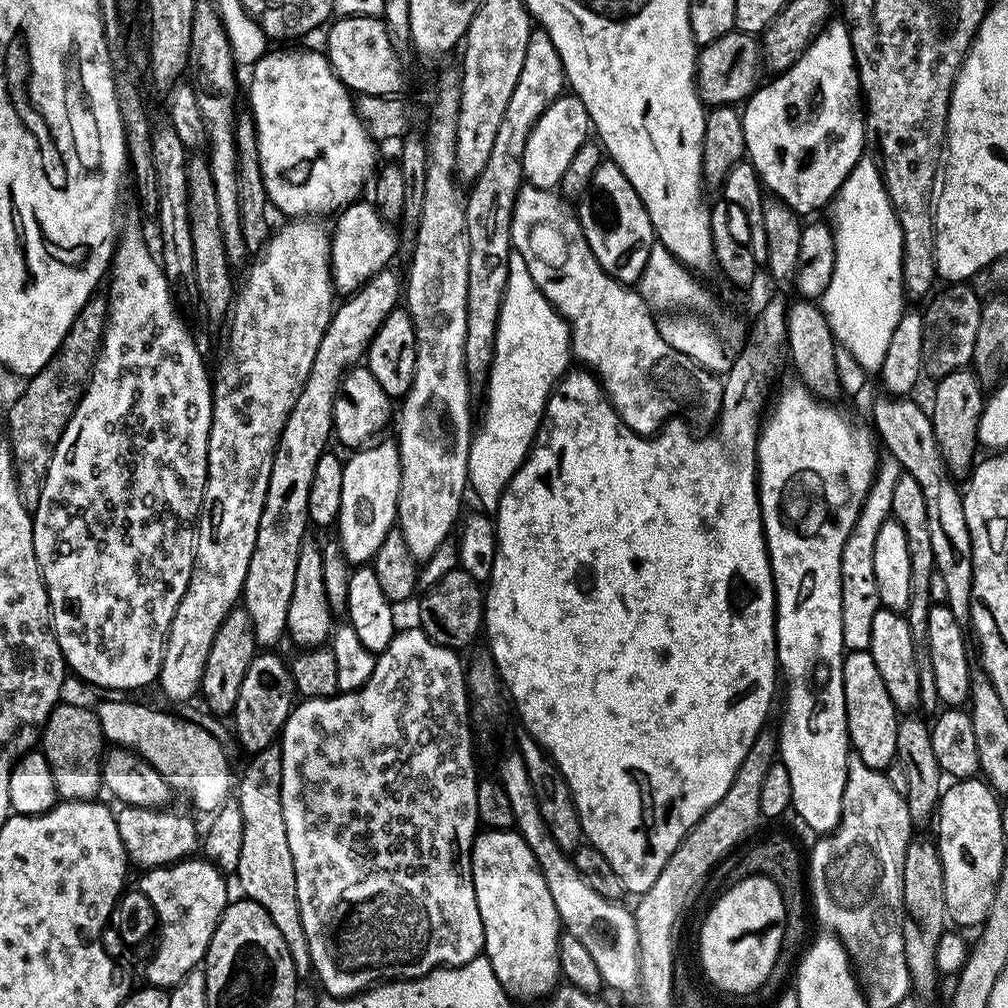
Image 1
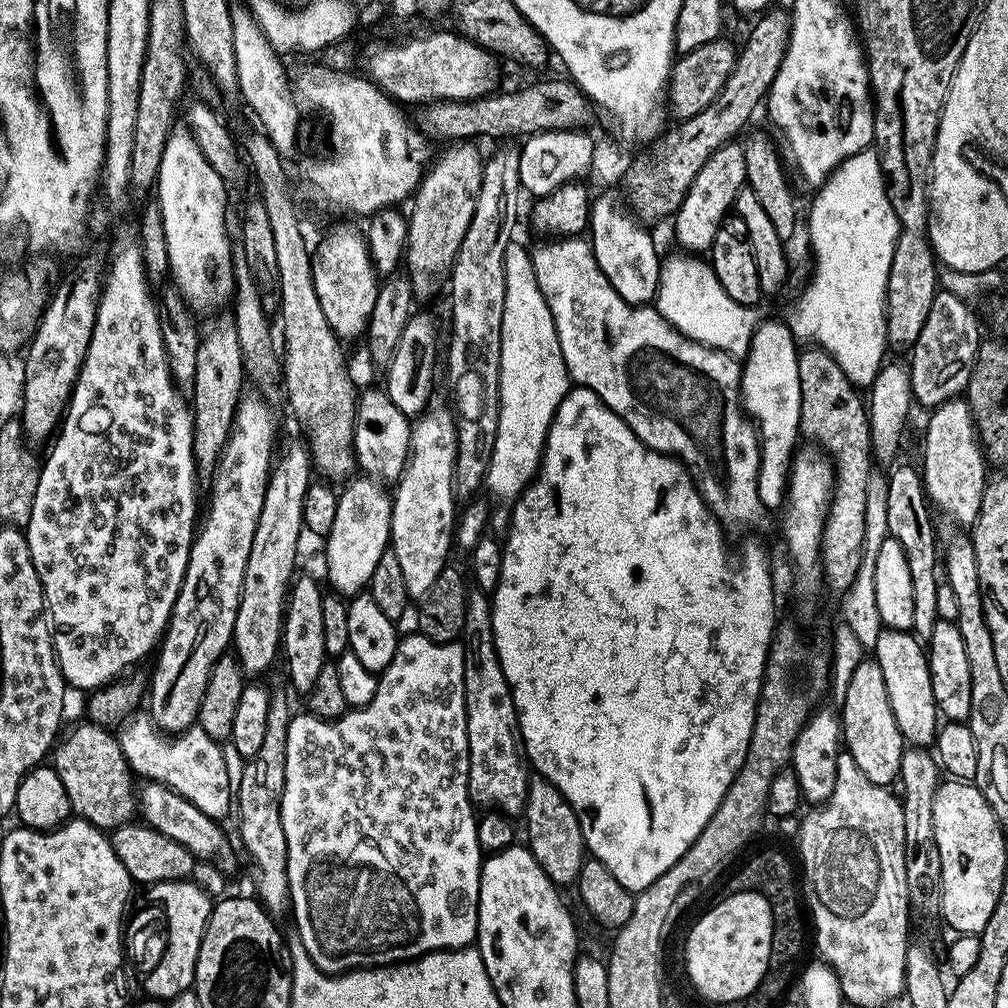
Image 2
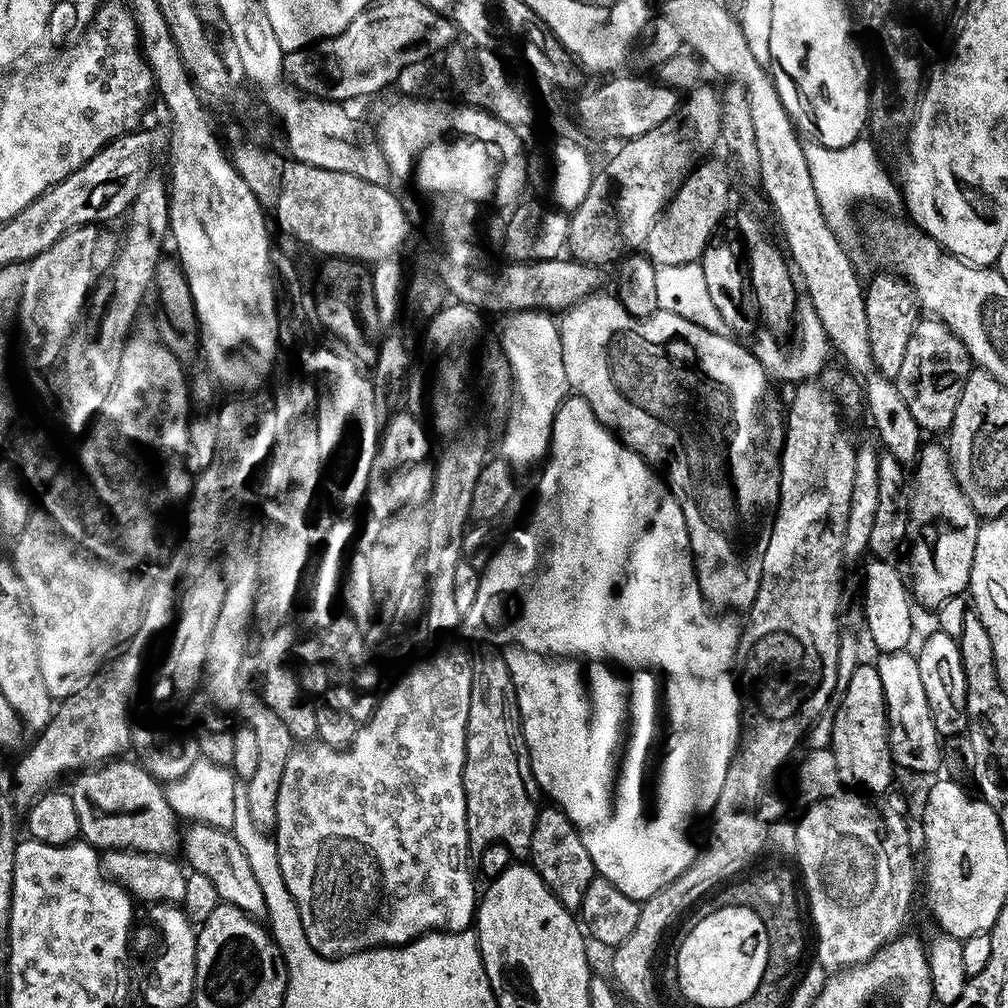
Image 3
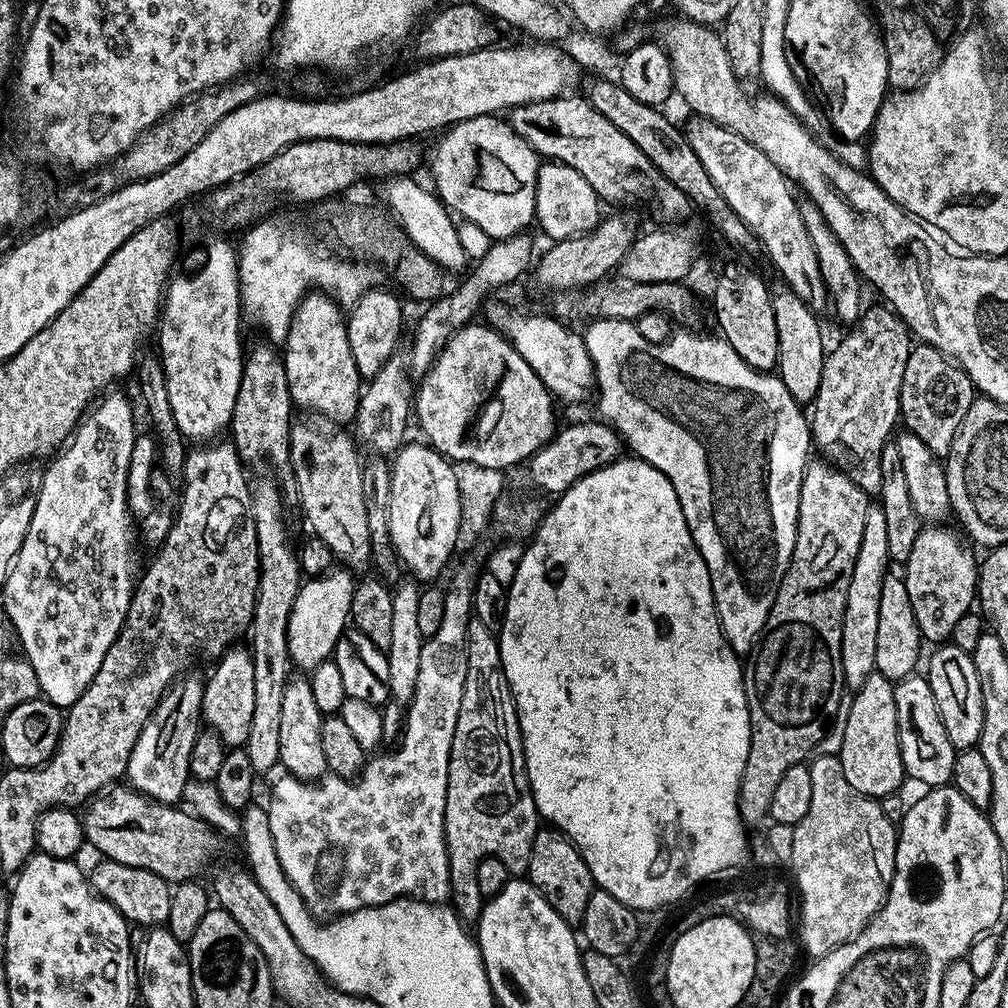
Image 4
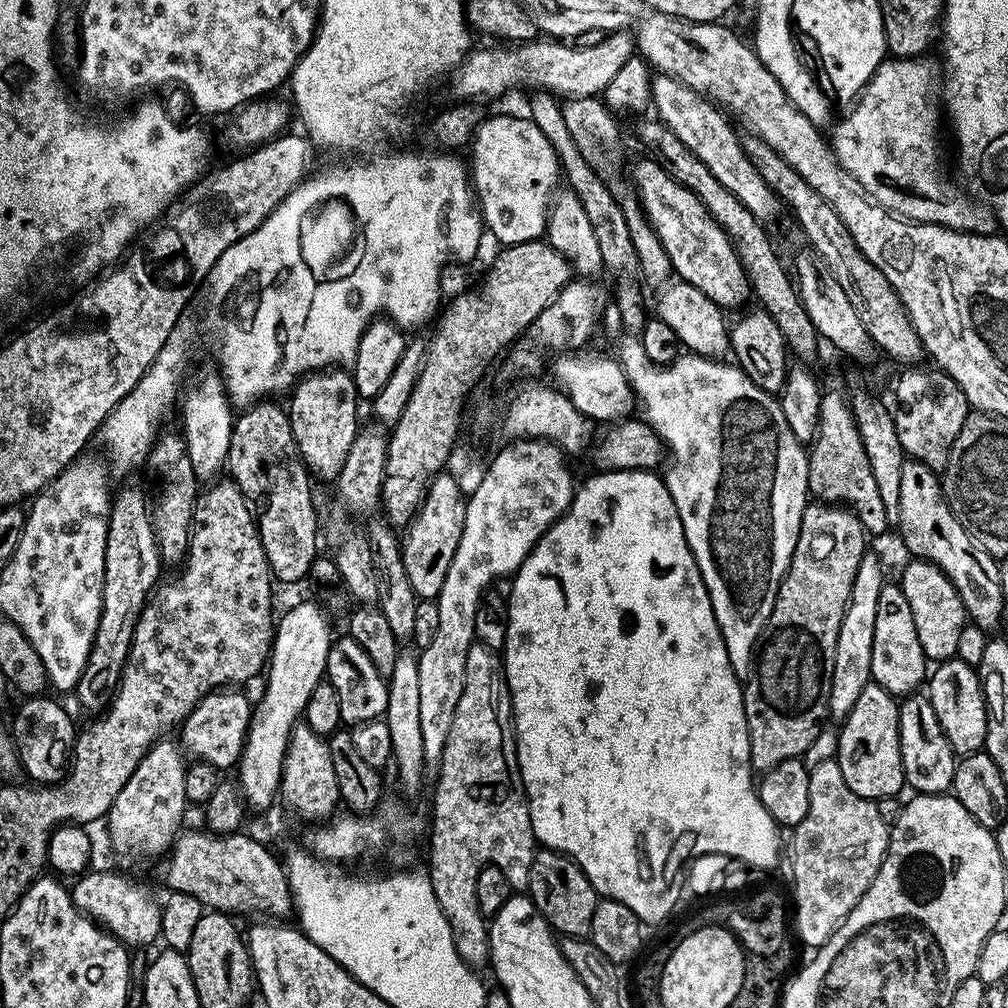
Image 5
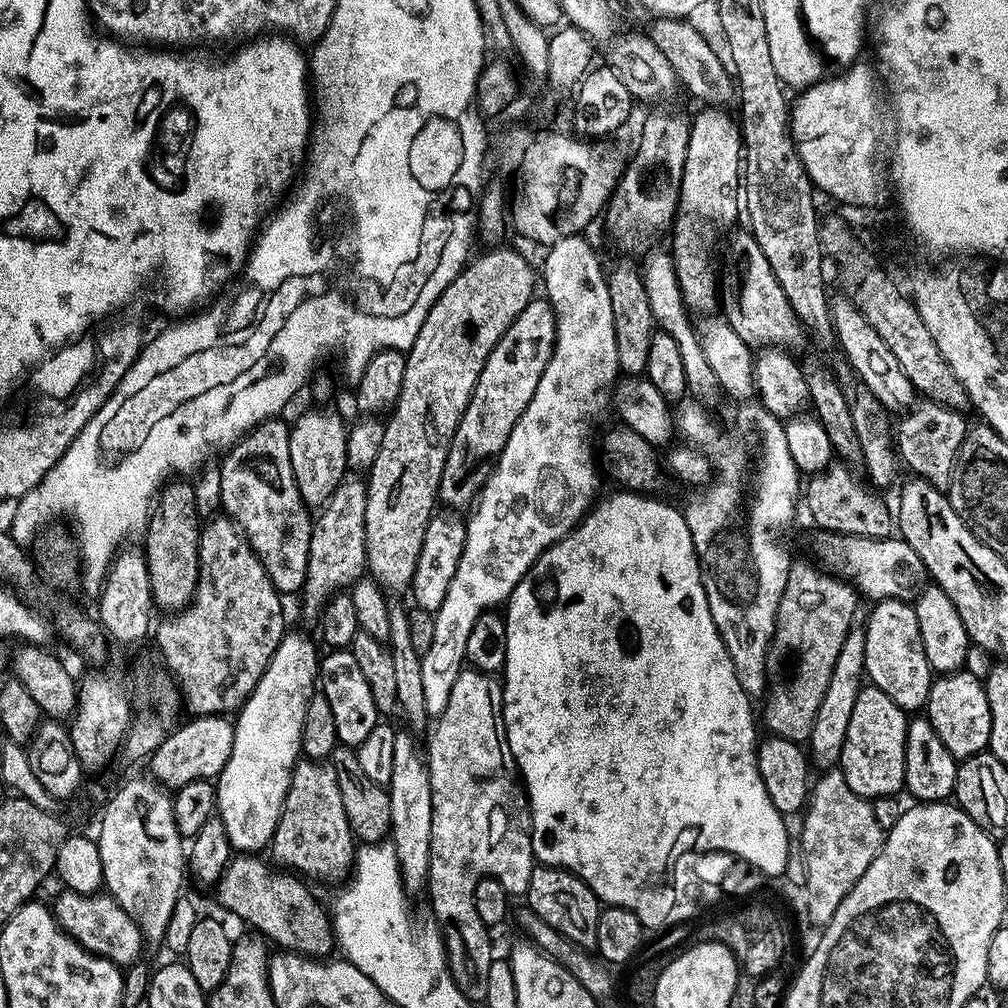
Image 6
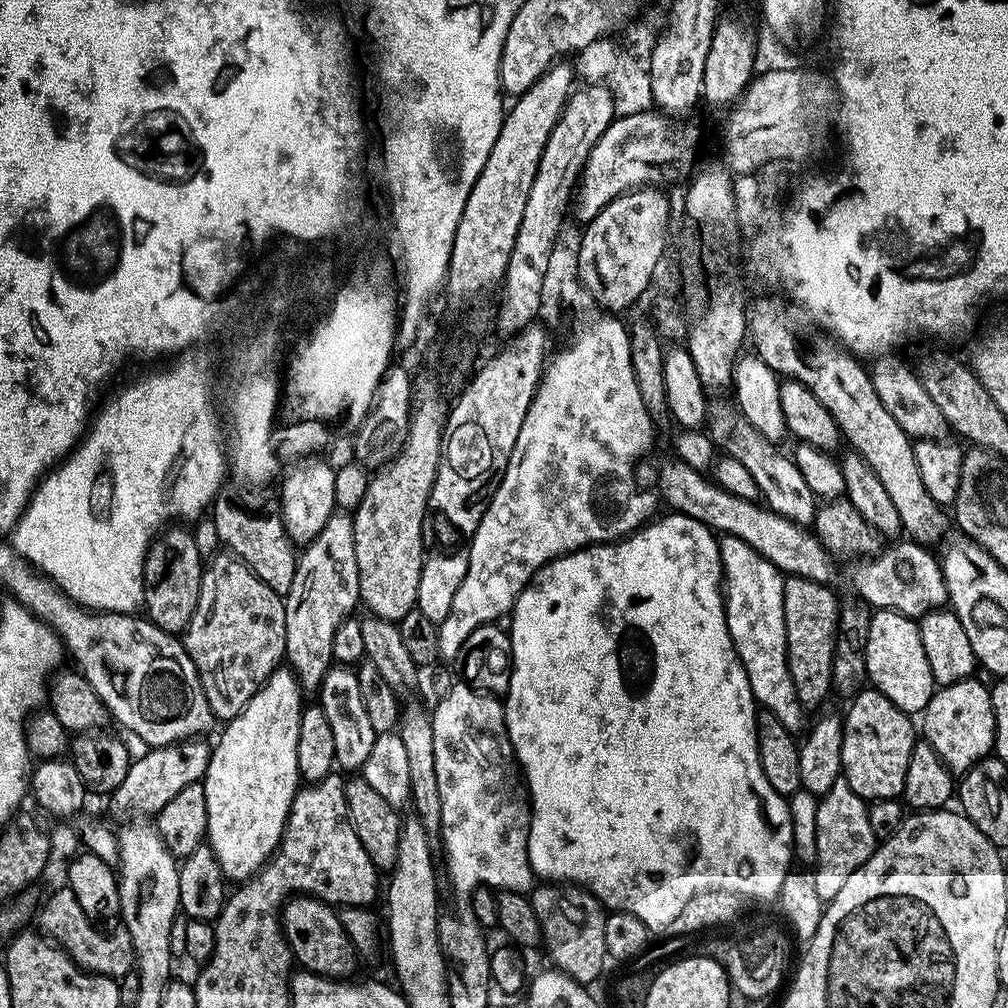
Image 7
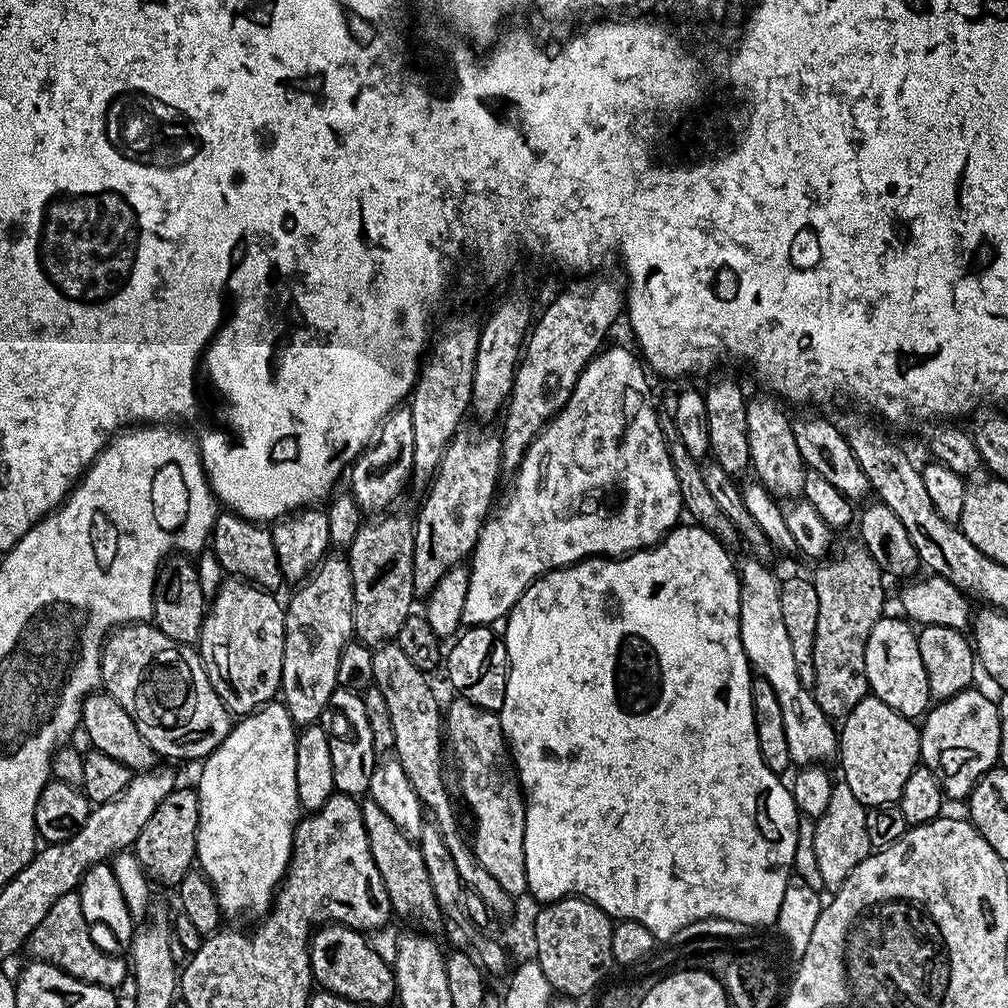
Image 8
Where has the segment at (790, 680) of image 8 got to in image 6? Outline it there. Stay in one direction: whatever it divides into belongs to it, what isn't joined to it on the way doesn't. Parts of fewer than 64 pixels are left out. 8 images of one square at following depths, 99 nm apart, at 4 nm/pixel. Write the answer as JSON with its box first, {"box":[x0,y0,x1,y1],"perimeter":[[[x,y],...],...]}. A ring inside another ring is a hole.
{"box":[678,402,802,698],"perimeter":[[[691,402],[692,404],[684,404],[681,403],[679,405],[680,414],[678,410],[678,428],[679,431],[682,433],[684,431],[683,439],[687,441],[687,443],[697,447],[700,451],[704,452],[706,455],[709,456],[712,460],[712,467],[715,469],[714,472],[714,479],[703,489],[704,497],[701,500],[692,500],[689,502],[688,505],[683,505],[682,511],[684,513],[684,517],[686,518],[686,526],[690,526],[690,534],[692,535],[692,541],[694,542],[694,546],[696,547],[696,556],[700,560],[700,577],[702,578],[702,582],[704,583],[704,589],[706,590],[706,598],[708,599],[708,605],[710,606],[710,614],[714,618],[714,626],[719,630],[720,637],[722,638],[722,642],[726,646],[726,650],[730,654],[730,658],[734,662],[734,670],[738,674],[738,682],[742,686],[742,690],[749,696],[749,698],[757,698],[756,696],[763,697],[766,692],[766,677],[764,675],[764,663],[766,662],[766,658],[768,657],[768,643],[772,641],[772,635],[774,634],[774,626],[776,625],[776,611],[778,610],[778,602],[782,598],[782,590],[786,586],[786,578],[788,577],[788,566],[790,563],[790,557],[788,557],[788,552],[784,549],[784,544],[782,541],[779,540],[778,537],[783,534],[784,531],[788,528],[788,523],[791,522],[792,519],[796,516],[796,504],[798,508],[798,501],[801,499],[802,496],[802,474],[798,469],[794,466],[794,458],[790,458],[790,449],[786,447],[786,430],[784,429],[784,424],[780,419],[777,418],[774,414],[770,414],[770,410],[766,410],[763,404],[759,402],[740,402],[735,405],[736,413],[732,416],[732,425],[729,426],[728,432],[720,433],[718,429],[716,429],[716,424],[714,421],[708,417],[709,410],[703,403],[700,402]]]}

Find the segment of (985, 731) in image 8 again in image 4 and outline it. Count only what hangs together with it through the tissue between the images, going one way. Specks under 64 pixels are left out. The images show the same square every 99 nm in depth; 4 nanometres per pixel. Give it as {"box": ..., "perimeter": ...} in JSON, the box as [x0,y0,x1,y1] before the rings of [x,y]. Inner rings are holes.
{"box":[926,642,984,750],"perimeter":[[[948,642],[933,651],[936,653],[928,660],[926,679],[930,690],[934,690],[934,702],[938,706],[942,726],[946,726],[946,738],[950,738],[957,750],[963,750],[979,745],[984,725],[984,689],[971,655],[954,645]]]}

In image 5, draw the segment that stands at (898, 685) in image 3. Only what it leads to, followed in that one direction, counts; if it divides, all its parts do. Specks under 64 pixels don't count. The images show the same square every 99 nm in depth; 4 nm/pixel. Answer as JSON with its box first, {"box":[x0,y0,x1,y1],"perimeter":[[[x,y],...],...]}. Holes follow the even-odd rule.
{"box":[898,694,958,794],"perimeter":[[[909,694],[899,701],[898,734],[904,767],[904,782],[916,794],[944,794],[951,789],[958,757],[934,714],[934,706],[927,695]]]}

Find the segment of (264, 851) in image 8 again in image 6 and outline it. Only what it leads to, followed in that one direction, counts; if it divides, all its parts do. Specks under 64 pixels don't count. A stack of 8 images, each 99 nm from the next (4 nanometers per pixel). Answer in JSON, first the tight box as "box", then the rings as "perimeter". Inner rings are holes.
{"box":[214,634,317,854],"perimeter":[[[285,634],[278,650],[274,650],[274,658],[270,658],[270,666],[266,666],[266,674],[262,674],[248,701],[238,709],[230,758],[214,780],[216,812],[237,853],[256,854],[261,851],[259,848],[271,845],[292,781],[292,770],[302,756],[302,718],[306,718],[306,706],[317,688],[315,646],[304,636]]]}

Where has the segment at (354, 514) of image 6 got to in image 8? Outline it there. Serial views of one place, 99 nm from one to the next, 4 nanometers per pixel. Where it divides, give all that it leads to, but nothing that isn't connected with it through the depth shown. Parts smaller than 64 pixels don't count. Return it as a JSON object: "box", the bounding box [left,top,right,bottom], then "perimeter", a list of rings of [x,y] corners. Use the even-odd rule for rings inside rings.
{"box":[282,554,354,726],"perimeter":[[[329,554],[289,600],[284,610],[284,653],[282,654],[282,703],[293,725],[307,726],[319,721],[330,694],[340,684],[339,656],[353,639],[354,590],[347,559]]]}

